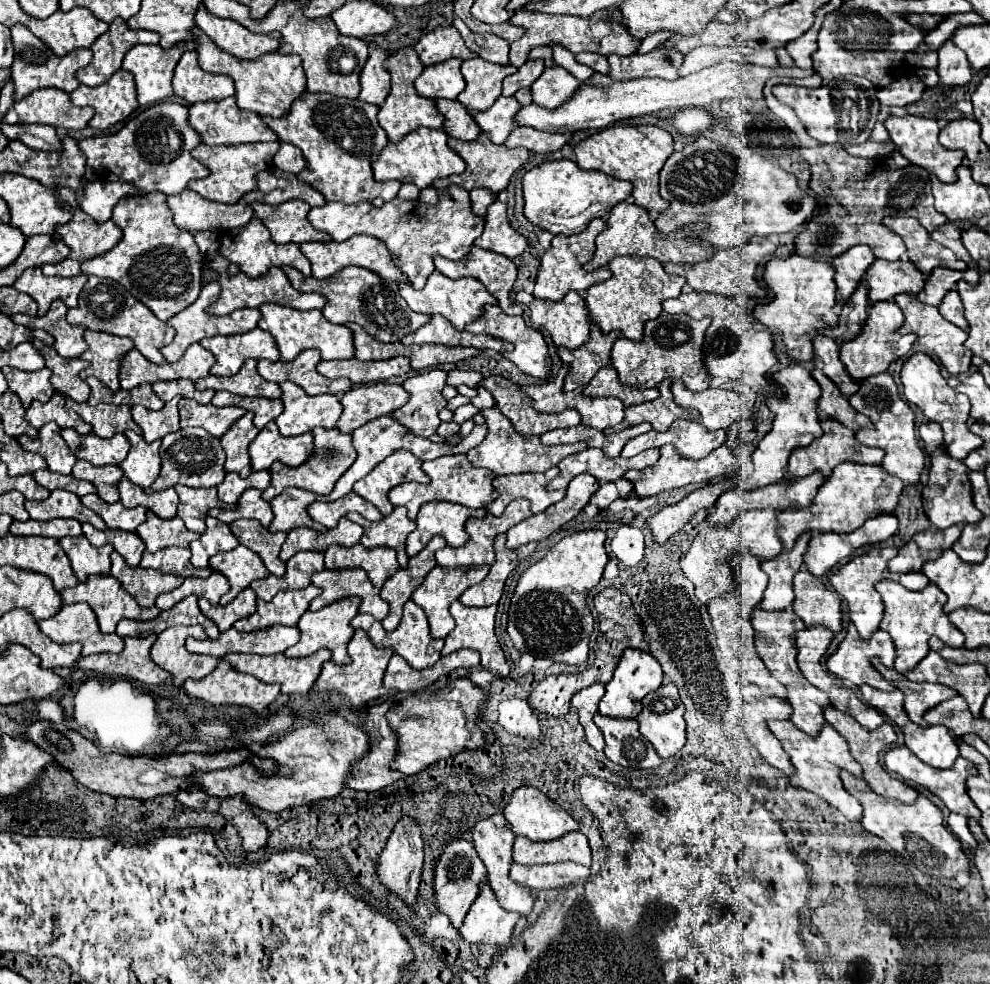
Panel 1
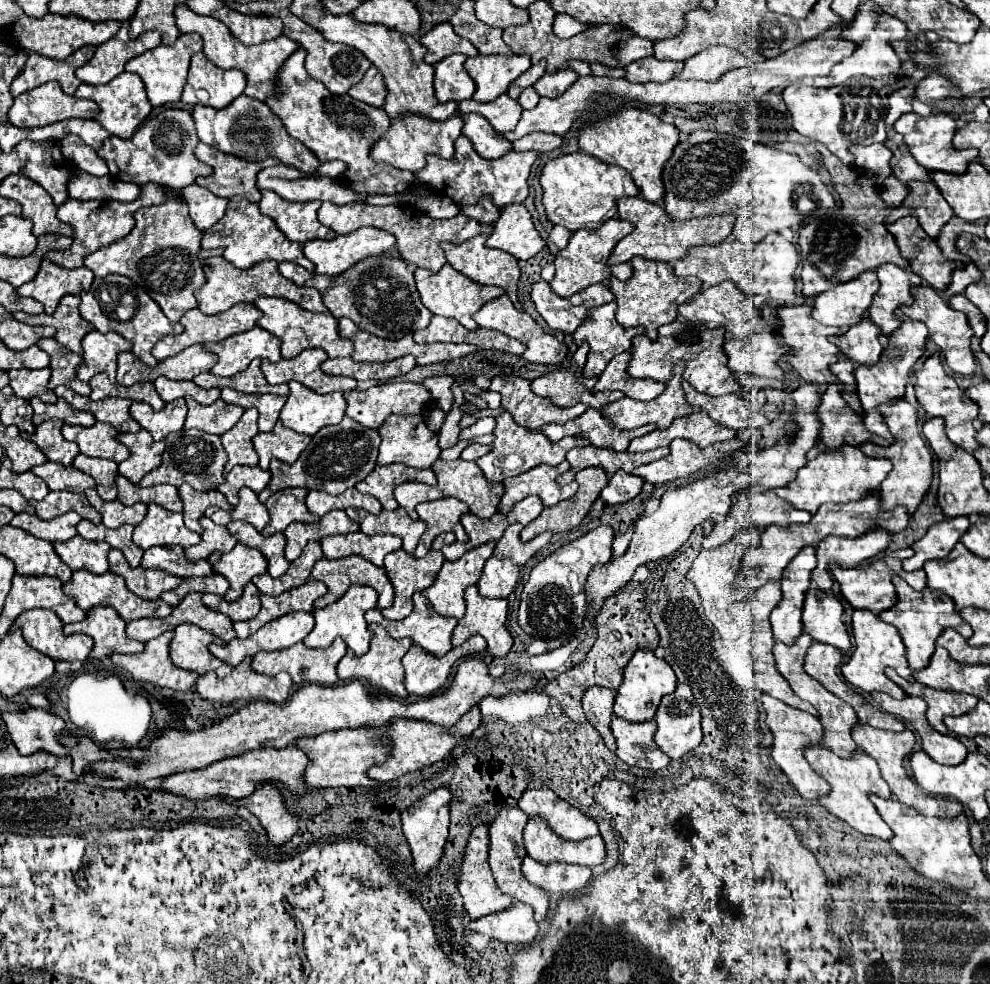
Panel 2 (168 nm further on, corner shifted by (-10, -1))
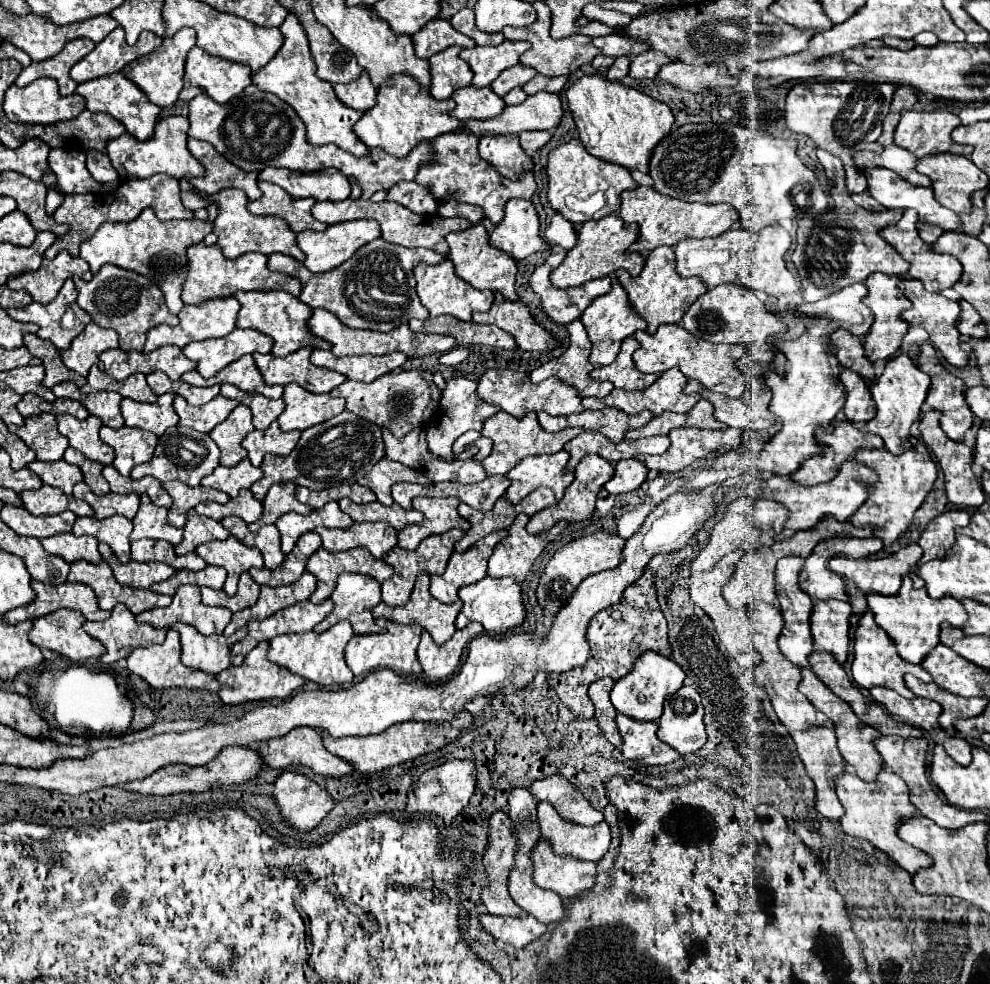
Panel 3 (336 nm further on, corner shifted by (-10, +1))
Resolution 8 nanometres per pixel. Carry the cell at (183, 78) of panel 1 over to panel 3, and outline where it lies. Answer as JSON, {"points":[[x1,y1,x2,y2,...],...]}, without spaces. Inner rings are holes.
{"points":[[194,46,188,52,188,58,186,58,186,74,184,74,184,88,180,92,180,100,188,102,188,100,192,100,198,94,206,94,214,102,226,104,230,98,238,96,250,84,252,84,252,78,250,78,248,66,236,64,236,62,232,64,232,62,228,62,224,58,218,58,218,56,208,56,202,48]]}

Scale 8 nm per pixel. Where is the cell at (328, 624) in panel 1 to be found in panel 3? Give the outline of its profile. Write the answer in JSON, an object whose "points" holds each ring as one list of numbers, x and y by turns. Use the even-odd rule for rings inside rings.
{"points":[[342,574,330,600,334,602,334,610,328,618,324,618,324,622,314,626,316,634,326,632,340,620,348,620,356,636,378,634,382,630,370,614,372,608,382,602,380,584,374,578,366,578,362,574]]}

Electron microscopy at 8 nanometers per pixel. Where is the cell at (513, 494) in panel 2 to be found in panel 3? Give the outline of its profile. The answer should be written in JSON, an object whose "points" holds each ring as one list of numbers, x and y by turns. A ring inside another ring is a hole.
{"points":[[556,452,556,454,544,454,544,456,528,456,524,462,520,462,512,472,508,474,510,488,506,490,504,498,512,504,520,502,528,492,534,492,540,486,546,486,554,490,556,500,562,498,564,490,572,484,574,474,566,472,568,464,568,452]]}

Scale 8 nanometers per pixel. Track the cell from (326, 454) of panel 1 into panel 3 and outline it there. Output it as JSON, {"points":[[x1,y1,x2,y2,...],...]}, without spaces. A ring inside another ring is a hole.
{"points":[[344,410,340,416,304,430,298,446,288,456,266,454,260,466,264,470,264,478,256,482,250,490,256,500,262,500,270,490,270,486,276,482,294,482,298,486,306,486,312,490,356,484,382,458,384,458,384,444,380,426,366,422,360,416]]}

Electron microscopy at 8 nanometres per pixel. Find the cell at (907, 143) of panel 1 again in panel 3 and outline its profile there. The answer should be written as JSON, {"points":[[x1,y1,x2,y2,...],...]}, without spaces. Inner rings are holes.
{"points":[[946,110,934,112,902,112,902,118,896,126,894,142,910,150,916,158,936,156,936,154,962,154,970,156,972,146,962,146,952,142,950,132,960,126,960,118]]}

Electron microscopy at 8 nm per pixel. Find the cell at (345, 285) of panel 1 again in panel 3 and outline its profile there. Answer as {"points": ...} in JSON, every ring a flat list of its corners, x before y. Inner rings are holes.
{"points":[[378,238,362,246,352,260,344,262,340,268,312,274,308,272,298,260,286,254,272,254,268,256,268,268,274,272,284,272,294,278,300,276,302,282,302,296,300,300,310,308,324,308,334,312,346,326,362,328,362,330,378,330,388,332,398,328,412,318,426,320,430,314,422,306,416,294,416,280,414,280,414,266,420,262,438,264,444,258,426,248,404,248,396,244,388,244,386,240]]}

